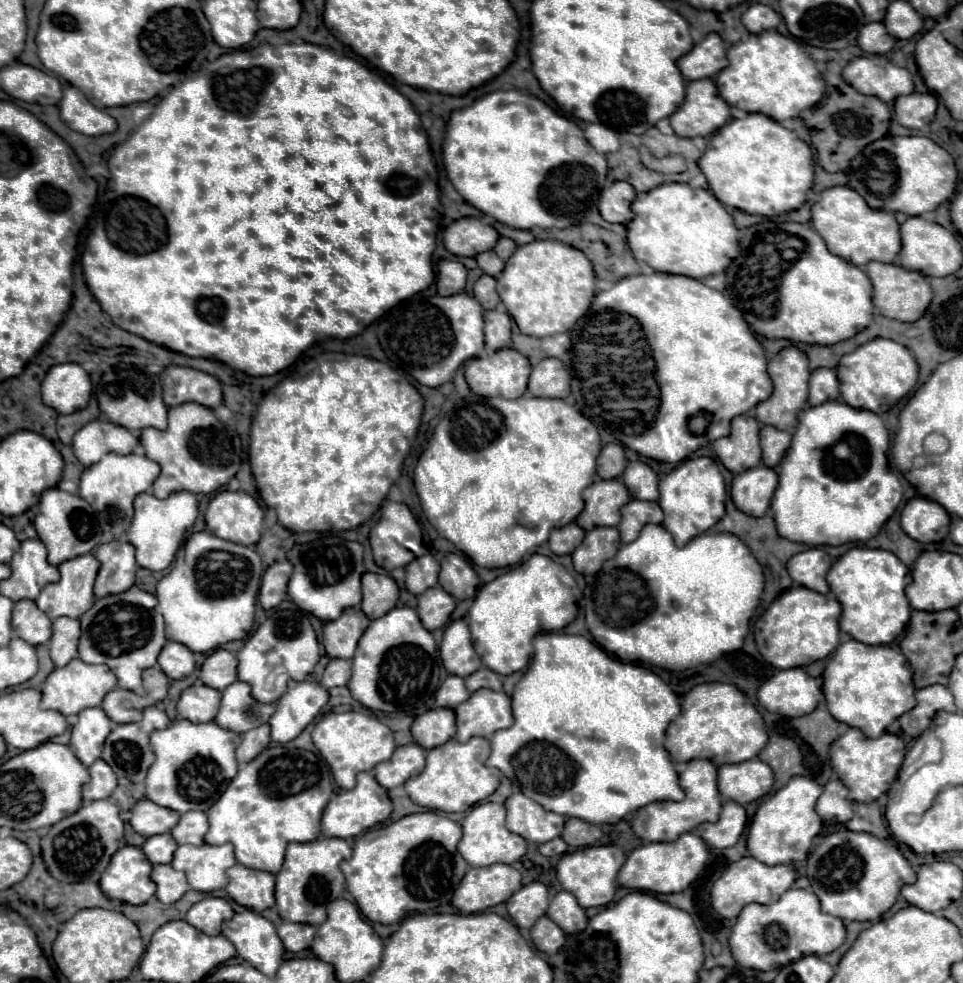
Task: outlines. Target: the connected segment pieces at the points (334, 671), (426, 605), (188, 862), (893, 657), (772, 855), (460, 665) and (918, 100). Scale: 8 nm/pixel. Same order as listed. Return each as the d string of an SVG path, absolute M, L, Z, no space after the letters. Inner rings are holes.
M330 659L324 671L324 677L322 677L322 685L328 689L338 687L338 685L348 685L350 671L352 671L350 659Z
M430 587L418 597L418 615L428 631L436 631L450 621L456 599L442 587Z
M208 843L200 847L180 845L170 865L186 873L188 885L194 891L212 893L228 885L226 871L236 865L236 857L232 843L224 843L218 847Z
M854 639L840 643L828 659L822 677L822 691L832 717L864 731L868 737L880 737L894 719L916 705L912 669L906 657L888 645L874 647Z
M792 777L782 789L778 789L772 797L768 797L756 811L750 829L748 829L748 851L754 859L762 863L794 863L802 861L808 855L812 839L822 829L822 819L816 815L814 805L820 797L822 787L810 777Z
M464 619L452 621L446 631L440 645L440 657L448 673L468 677L470 673L478 671L482 661L476 655L470 639L470 629Z
M912 93L896 99L896 121L908 129L924 129L936 117L936 97L932 93Z

